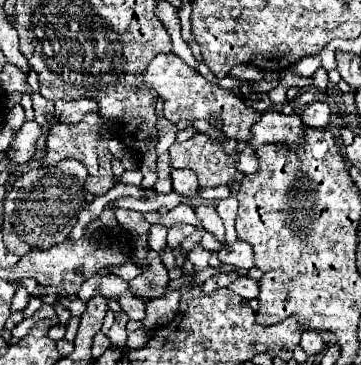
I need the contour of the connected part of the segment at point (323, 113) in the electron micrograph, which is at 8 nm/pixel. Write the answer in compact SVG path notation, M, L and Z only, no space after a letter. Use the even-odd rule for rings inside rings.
M312 102L302 112L304 124L310 128L326 128L330 122L330 106L326 102Z

